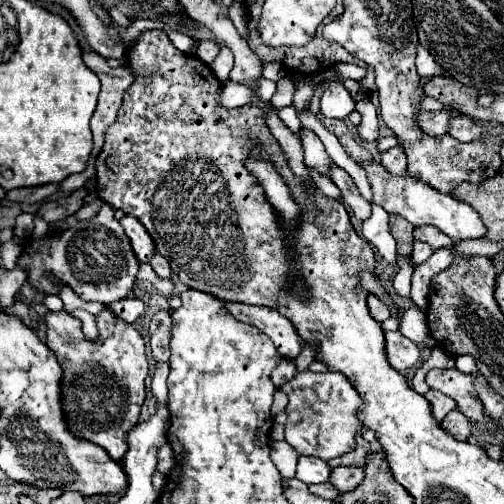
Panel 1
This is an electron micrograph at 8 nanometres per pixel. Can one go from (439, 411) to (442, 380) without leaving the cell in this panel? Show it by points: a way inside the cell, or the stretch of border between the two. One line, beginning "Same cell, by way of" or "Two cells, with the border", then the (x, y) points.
Two cells, with the border (431, 389), (437, 390), (438, 392), (442, 392), (442, 394), (446, 394), (446, 396), (450, 396), (450, 398), (453, 398), (456, 401), (457, 407)

